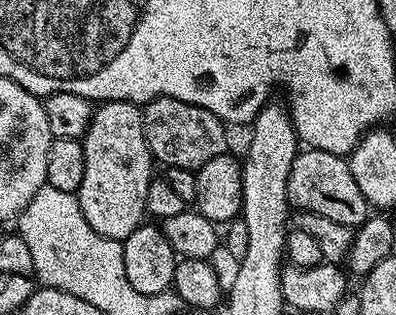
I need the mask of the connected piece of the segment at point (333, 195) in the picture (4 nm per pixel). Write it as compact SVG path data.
M315 149L301 150L294 157L288 177L288 202L293 208L330 217L330 221L353 229L361 227L370 214L370 206L354 181L348 159Z

